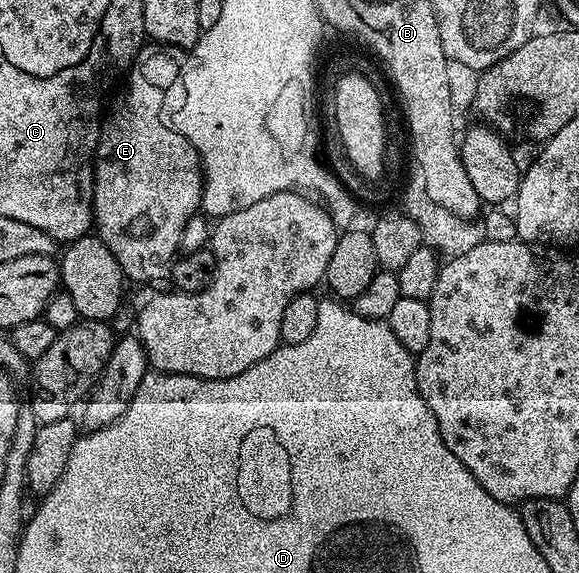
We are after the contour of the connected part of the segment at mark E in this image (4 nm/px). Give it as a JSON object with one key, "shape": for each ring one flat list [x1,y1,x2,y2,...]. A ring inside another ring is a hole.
{"shape":[[151,48,146,52,140,53,137,61,130,67,129,73,126,75,125,83,127,87,123,90,123,99,115,106,115,111,111,115,106,115,105,121,102,123,99,131,99,142,95,146,95,159,93,162,95,168,95,213,93,215,93,226,97,231,97,236,105,244,105,248,109,248,109,252,113,252,113,256,117,260,117,264,123,270,124,279,135,282,147,282,150,278,155,278,159,273,166,271,170,267,173,259,180,253,179,241,181,234,185,229,185,224,190,217,197,214,203,200,203,163,199,161,199,153,193,148,193,144,189,144,189,140,185,136,181,136,174,125,165,123,159,119,159,86,155,82,150,82,147,78,171,78,180,73,181,66,177,61,174,62,170,58,168,51,163,48]]}

